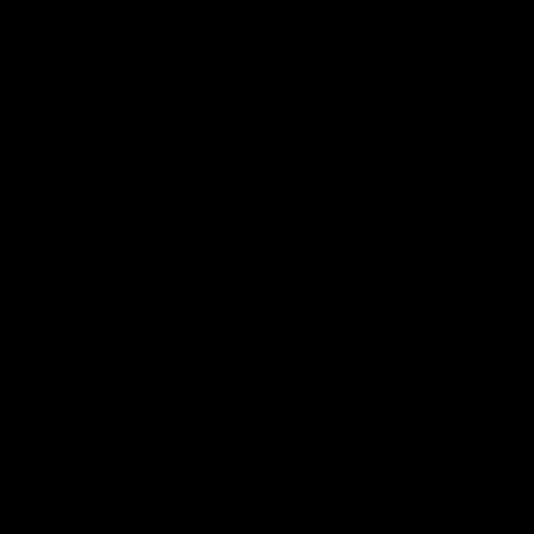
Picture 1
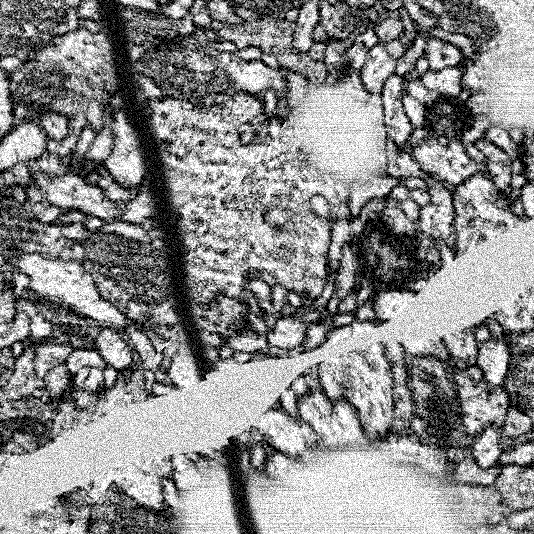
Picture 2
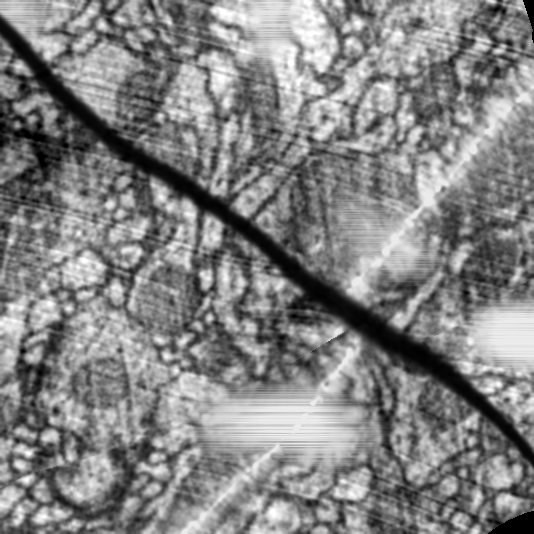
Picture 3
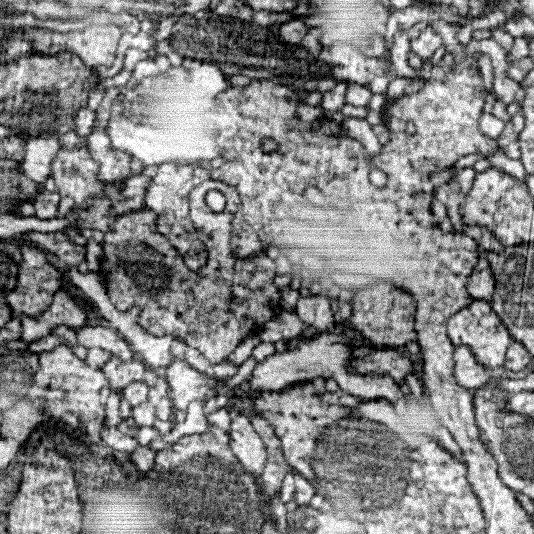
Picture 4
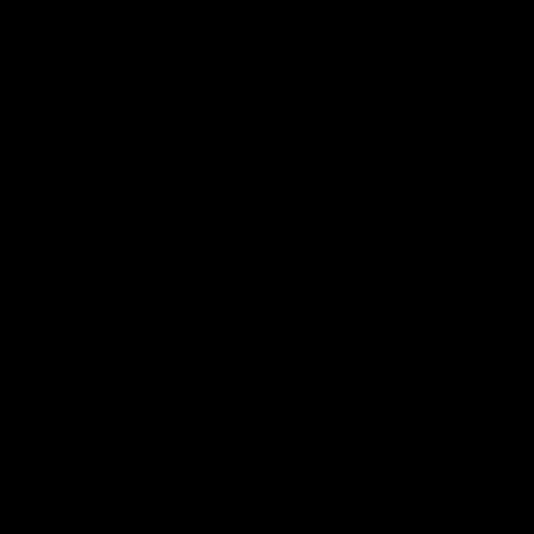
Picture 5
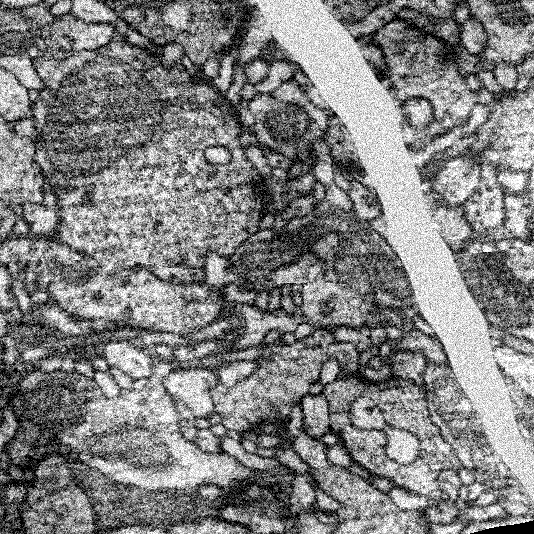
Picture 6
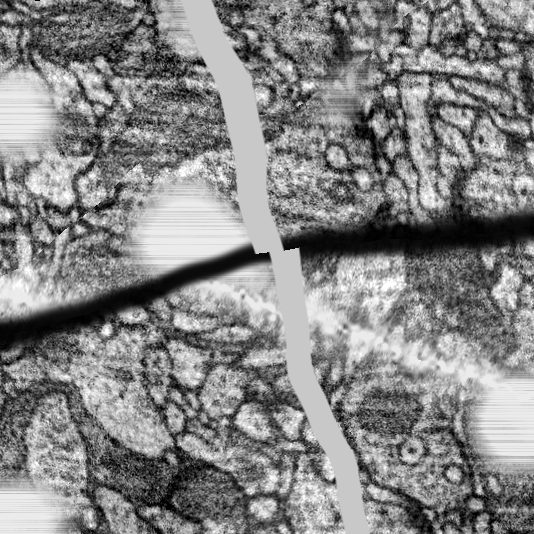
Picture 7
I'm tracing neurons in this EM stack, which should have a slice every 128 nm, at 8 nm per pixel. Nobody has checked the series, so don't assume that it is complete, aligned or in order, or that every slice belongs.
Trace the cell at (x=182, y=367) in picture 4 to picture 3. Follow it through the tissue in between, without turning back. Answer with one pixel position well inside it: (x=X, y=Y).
(x=89, y=269)

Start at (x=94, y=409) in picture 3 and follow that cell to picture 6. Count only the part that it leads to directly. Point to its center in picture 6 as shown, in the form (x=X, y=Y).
(x=269, y=395)

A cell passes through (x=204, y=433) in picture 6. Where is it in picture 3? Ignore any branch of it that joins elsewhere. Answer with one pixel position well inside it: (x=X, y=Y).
(x=46, y=311)

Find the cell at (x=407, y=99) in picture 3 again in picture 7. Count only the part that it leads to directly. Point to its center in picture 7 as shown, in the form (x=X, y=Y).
(x=94, y=84)

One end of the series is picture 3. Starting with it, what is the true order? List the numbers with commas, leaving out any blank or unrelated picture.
3, 6, 7, 2, 4

